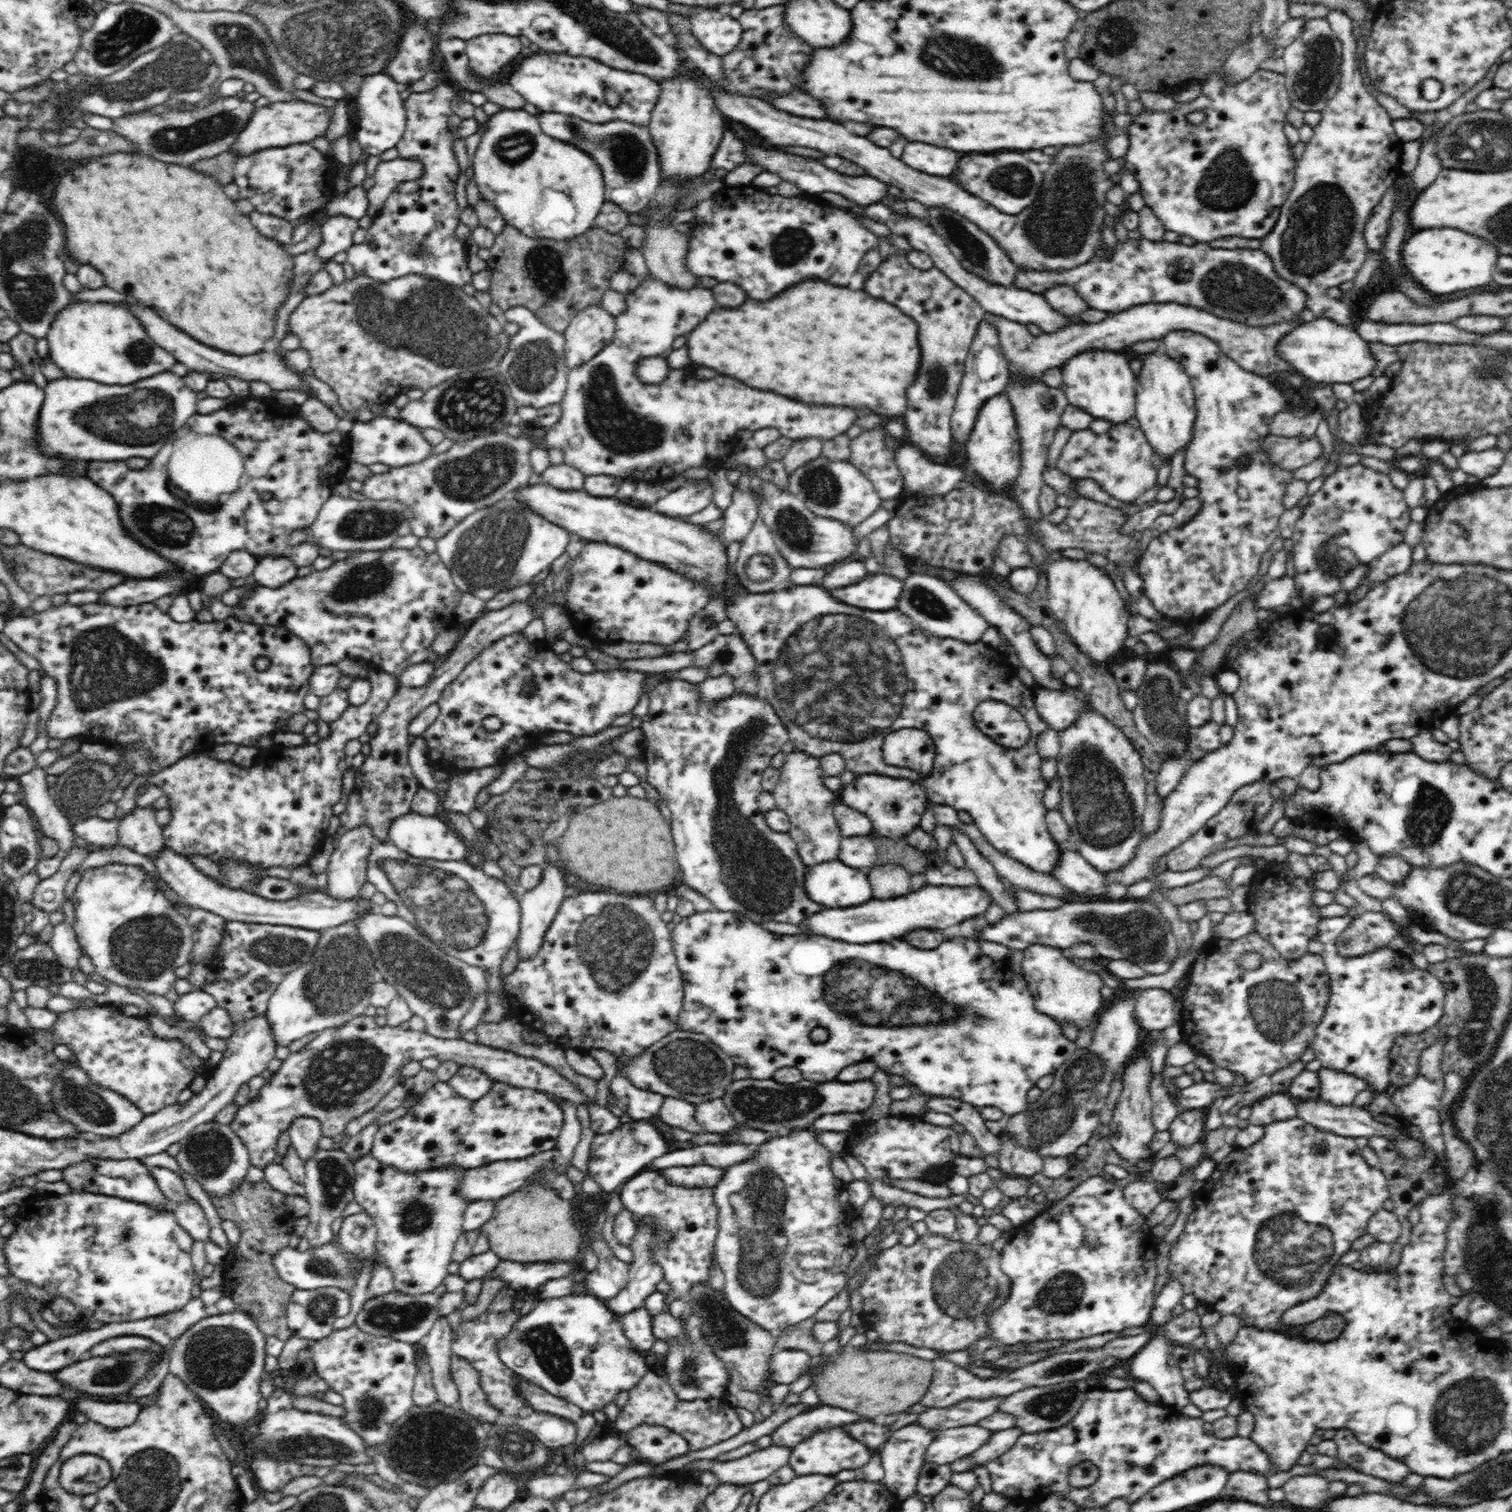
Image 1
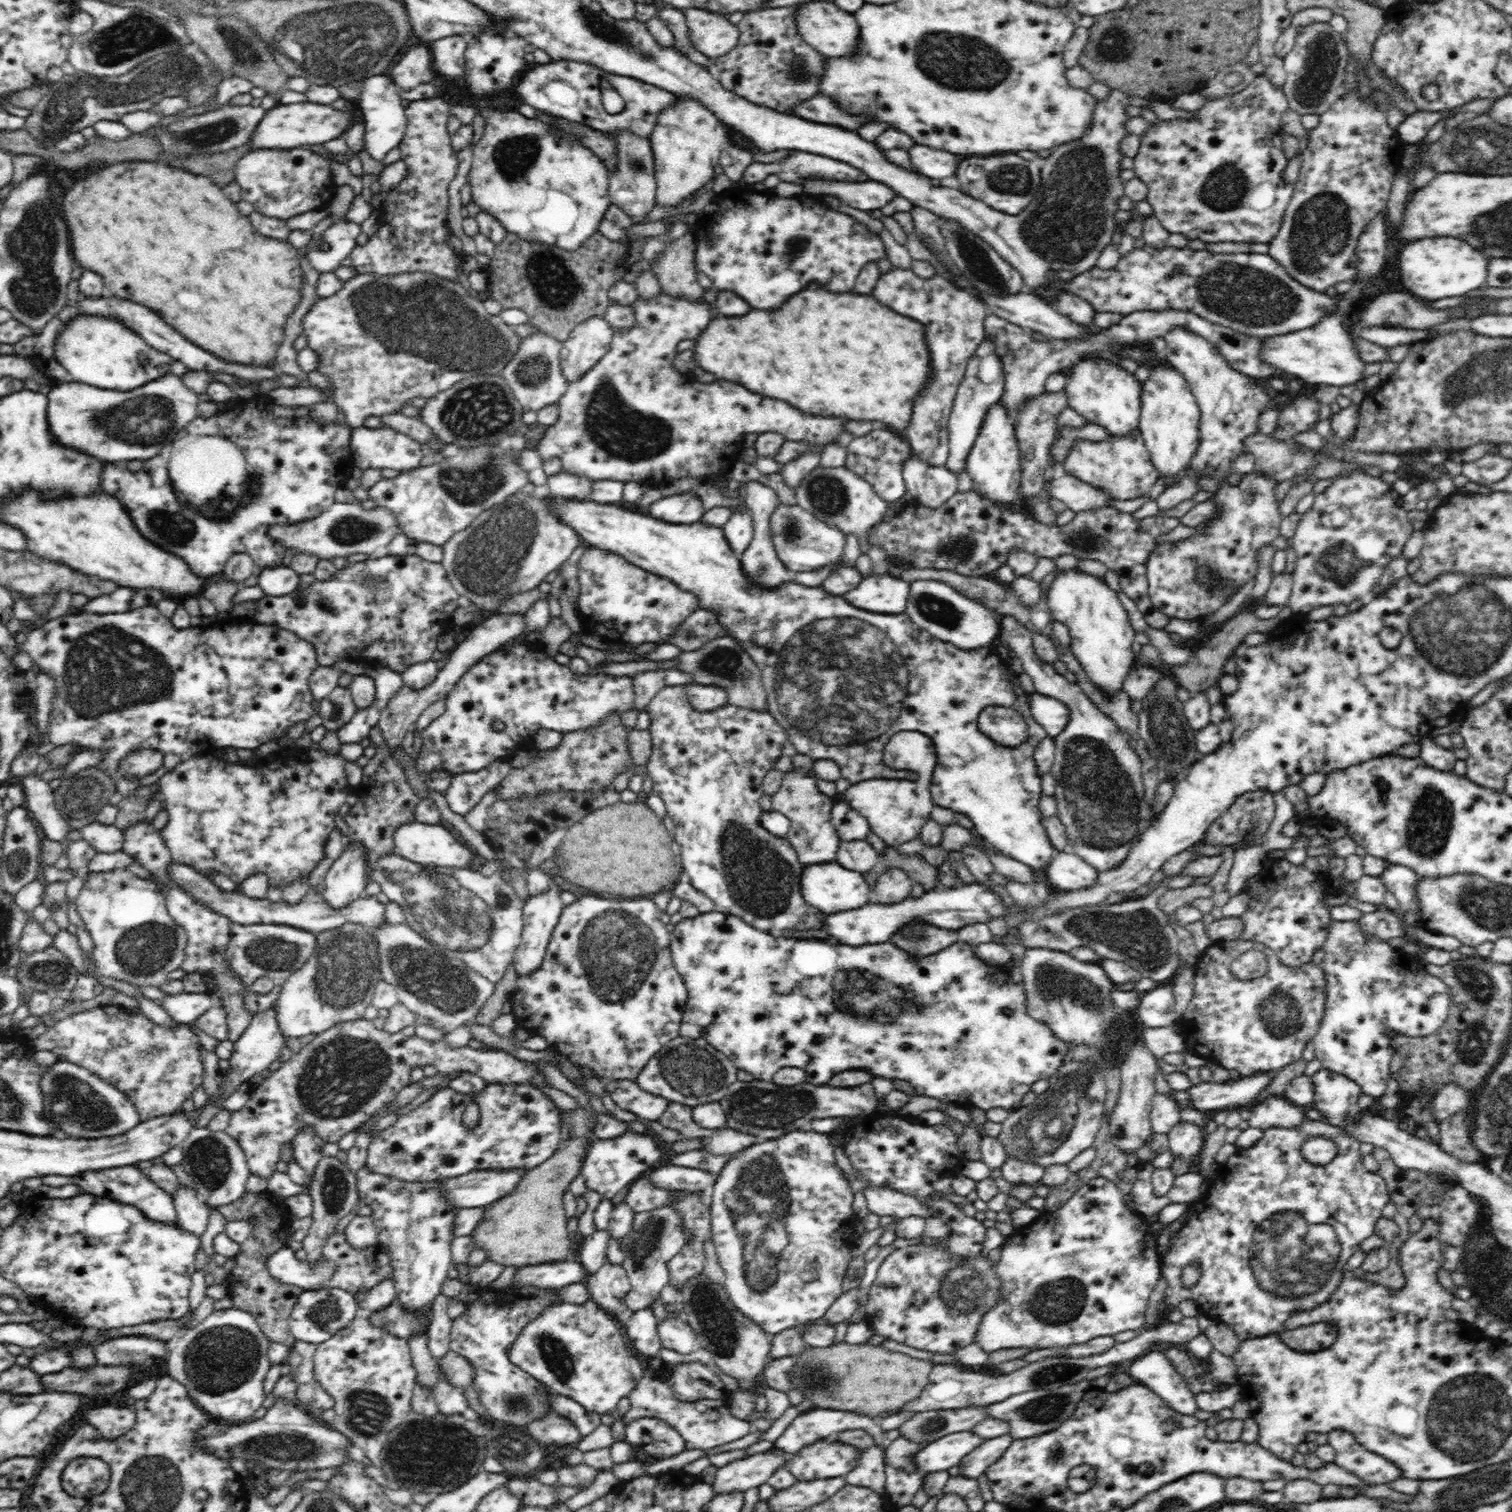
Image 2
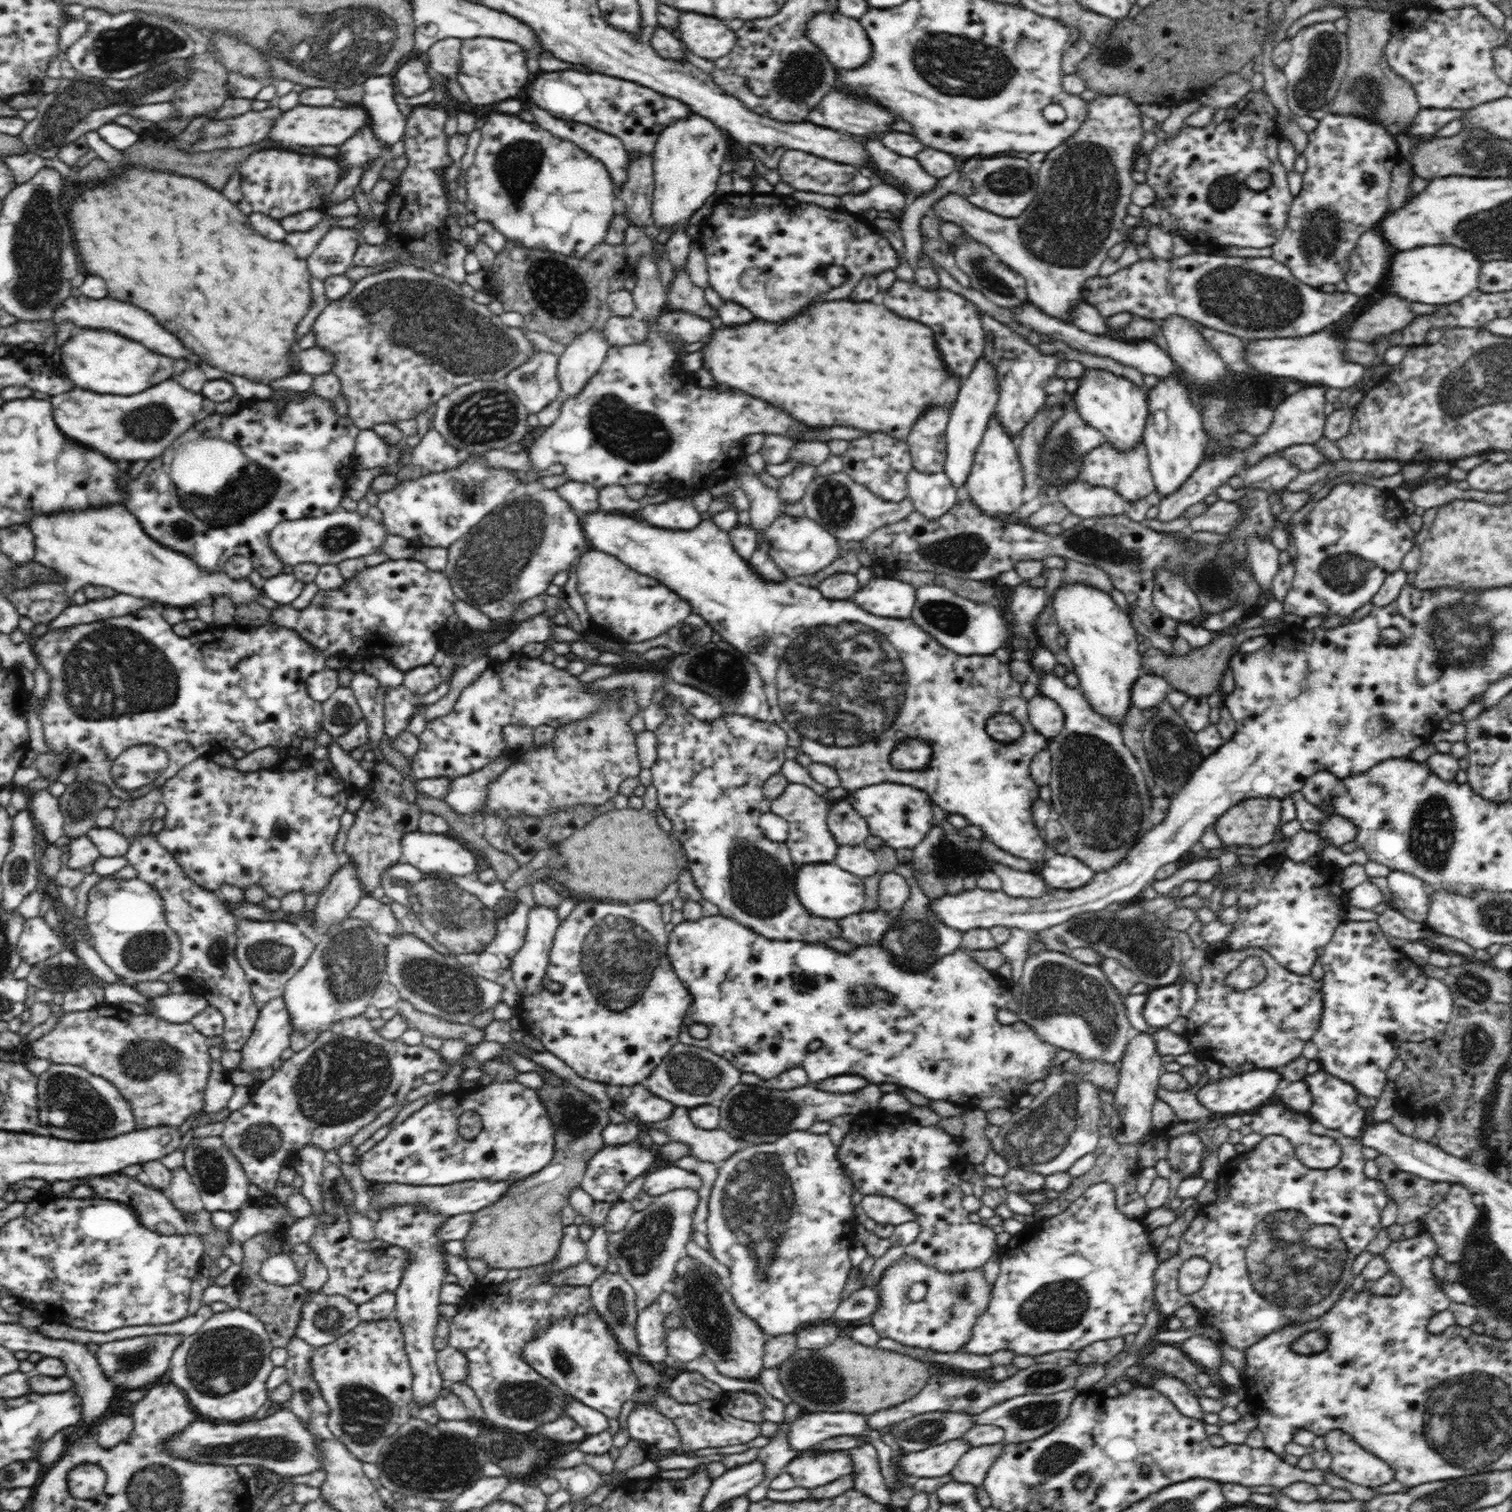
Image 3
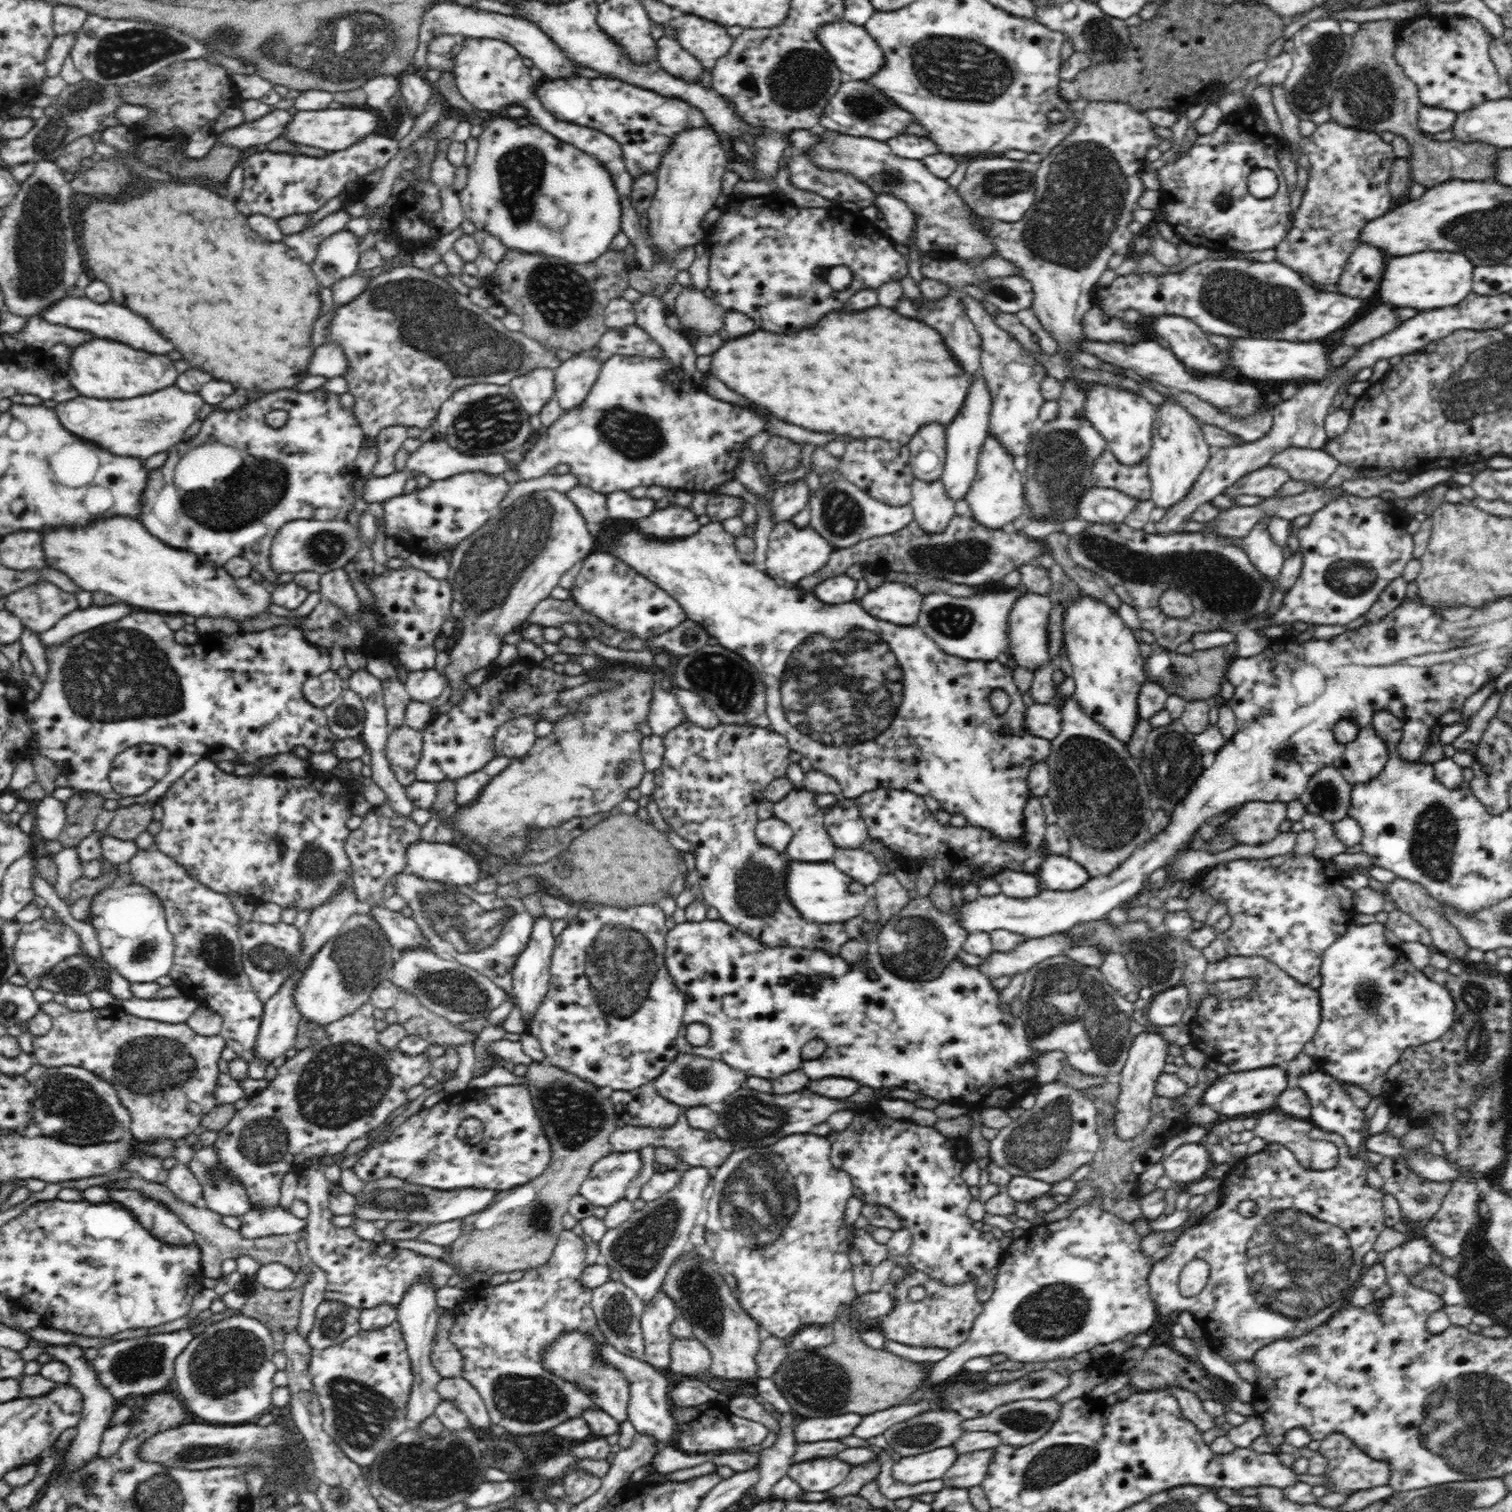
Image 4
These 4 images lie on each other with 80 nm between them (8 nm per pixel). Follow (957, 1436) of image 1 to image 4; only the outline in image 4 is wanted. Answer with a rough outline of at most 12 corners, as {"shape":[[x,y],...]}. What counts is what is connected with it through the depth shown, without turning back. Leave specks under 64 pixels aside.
{"shape":[[954,1446],[902,1457],[892,1478],[908,1486],[940,1479]]}

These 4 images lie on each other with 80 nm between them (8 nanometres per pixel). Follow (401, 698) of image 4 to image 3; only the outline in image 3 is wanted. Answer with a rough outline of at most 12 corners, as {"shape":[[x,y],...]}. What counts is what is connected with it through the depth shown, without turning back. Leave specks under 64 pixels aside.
{"shape":[[441,683],[428,694],[403,685],[385,690],[384,732],[396,738],[407,729],[420,704],[448,694]]}

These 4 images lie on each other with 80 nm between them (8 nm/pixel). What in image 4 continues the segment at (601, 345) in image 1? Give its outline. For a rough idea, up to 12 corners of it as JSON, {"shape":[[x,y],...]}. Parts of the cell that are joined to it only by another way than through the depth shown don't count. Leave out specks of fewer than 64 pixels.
{"shape":[[584,350],[555,370],[562,412],[579,408],[598,379],[602,361]]}

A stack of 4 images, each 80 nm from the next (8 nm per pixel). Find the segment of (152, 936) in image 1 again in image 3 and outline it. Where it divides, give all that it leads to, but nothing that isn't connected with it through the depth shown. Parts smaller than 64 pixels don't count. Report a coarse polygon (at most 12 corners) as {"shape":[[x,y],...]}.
{"shape":[[144,880],[88,894],[93,948],[129,983],[180,962],[164,900]]}

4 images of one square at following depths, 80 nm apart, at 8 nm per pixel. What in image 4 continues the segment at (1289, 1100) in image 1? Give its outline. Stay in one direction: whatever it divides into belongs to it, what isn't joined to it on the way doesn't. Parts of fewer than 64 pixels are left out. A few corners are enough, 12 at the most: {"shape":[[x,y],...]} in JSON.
{"shape":[[1274,1108],[1256,1114],[1255,1136],[1285,1146],[1310,1170],[1334,1168],[1339,1148],[1312,1140],[1310,1120]]}

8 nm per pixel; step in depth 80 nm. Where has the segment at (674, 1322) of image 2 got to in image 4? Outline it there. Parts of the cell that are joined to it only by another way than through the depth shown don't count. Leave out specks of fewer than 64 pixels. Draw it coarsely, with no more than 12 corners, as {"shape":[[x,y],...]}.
{"shape":[[676,1339],[670,1369],[704,1380],[712,1359],[706,1344]]}

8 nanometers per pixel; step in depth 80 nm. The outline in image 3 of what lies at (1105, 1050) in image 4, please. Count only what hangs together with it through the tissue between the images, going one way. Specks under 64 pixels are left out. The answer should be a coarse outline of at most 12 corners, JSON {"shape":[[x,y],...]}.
{"shape":[[1030,955],[1019,1020],[1120,1065],[1135,1033],[1100,967]]}

